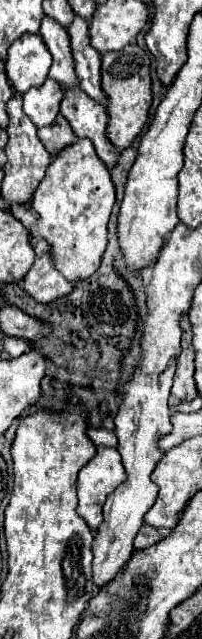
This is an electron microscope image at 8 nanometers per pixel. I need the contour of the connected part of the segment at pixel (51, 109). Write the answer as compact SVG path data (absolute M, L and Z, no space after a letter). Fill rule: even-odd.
M47 77L41 87L33 87L23 93L23 111L37 127L47 127L59 113L59 99L63 99L59 83Z

